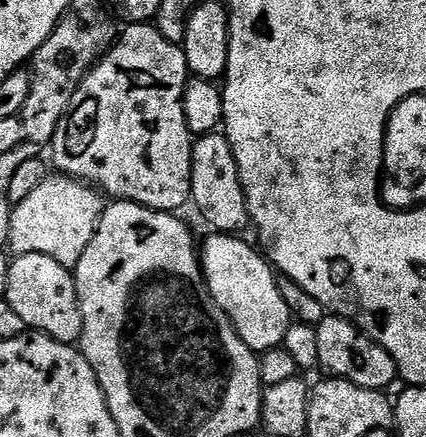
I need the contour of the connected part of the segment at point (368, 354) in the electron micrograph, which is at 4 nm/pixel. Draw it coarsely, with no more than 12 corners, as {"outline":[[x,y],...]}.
{"outline":[[316,325],[319,368],[355,386],[389,390],[397,363],[357,325]]}

